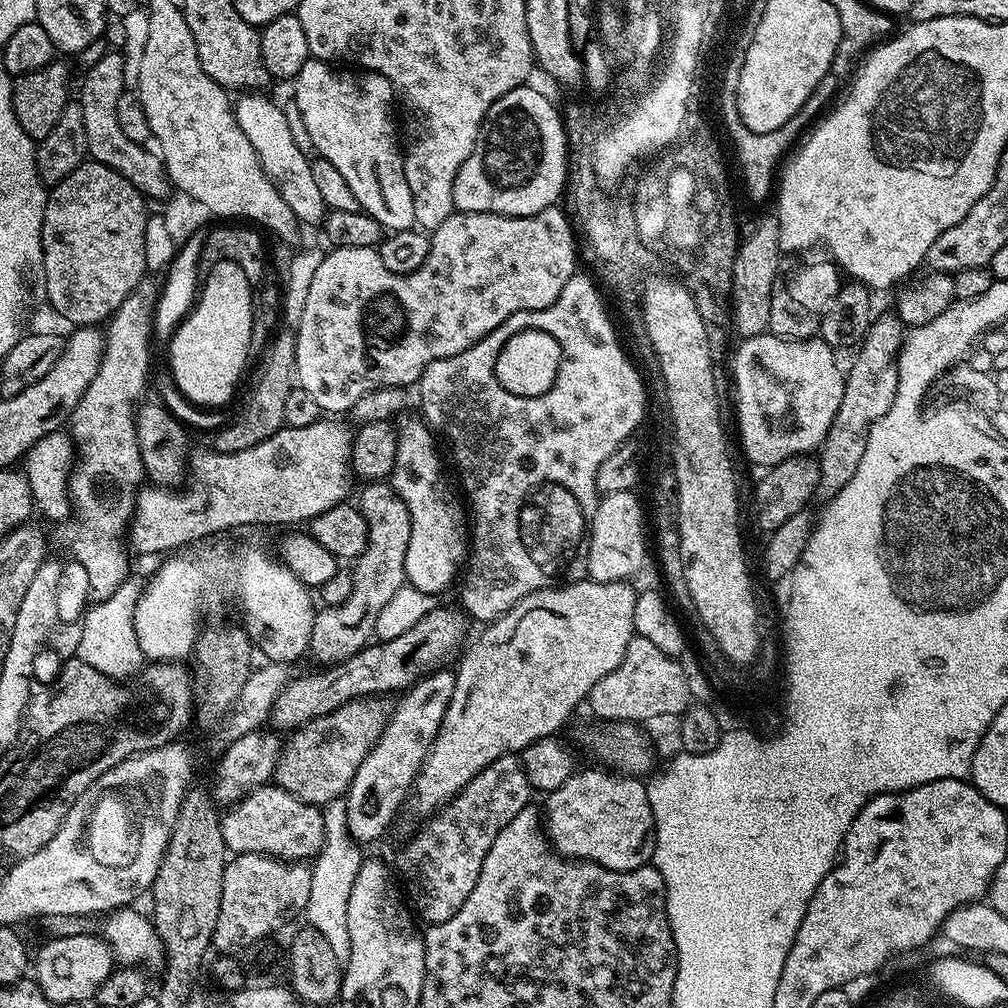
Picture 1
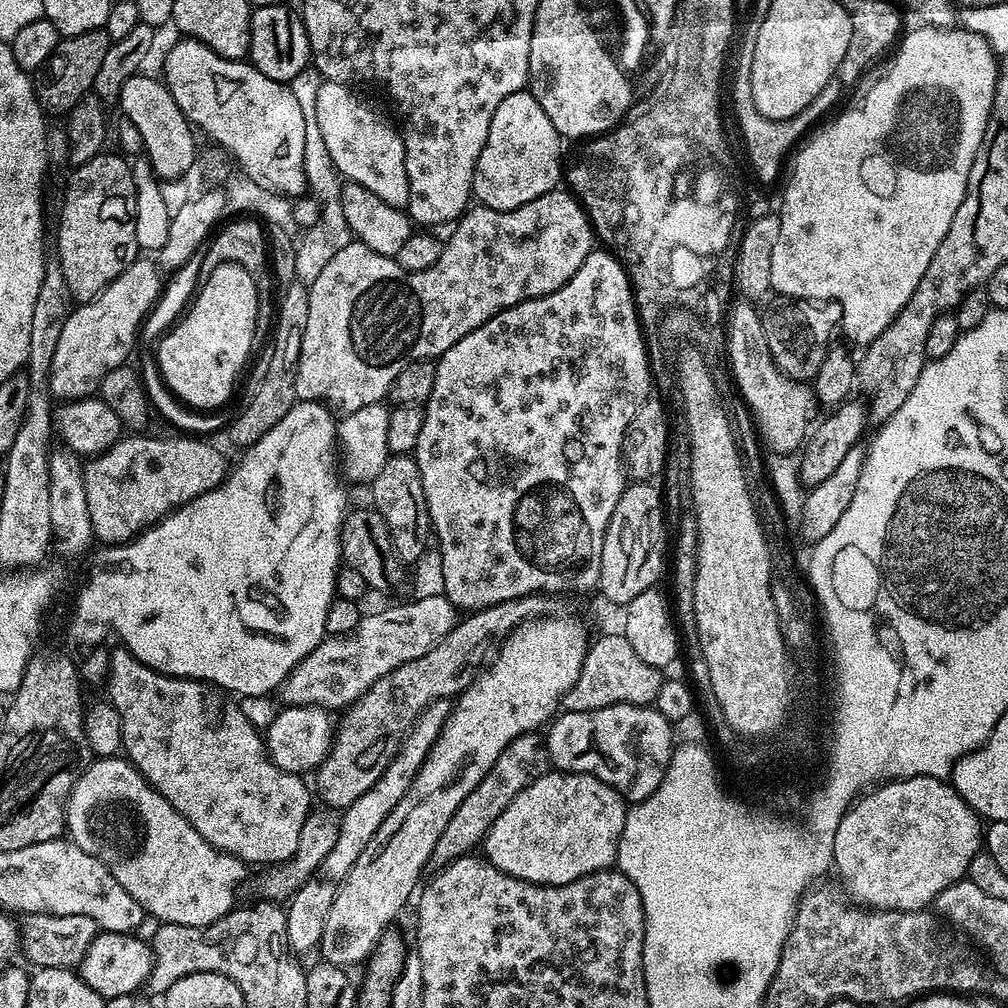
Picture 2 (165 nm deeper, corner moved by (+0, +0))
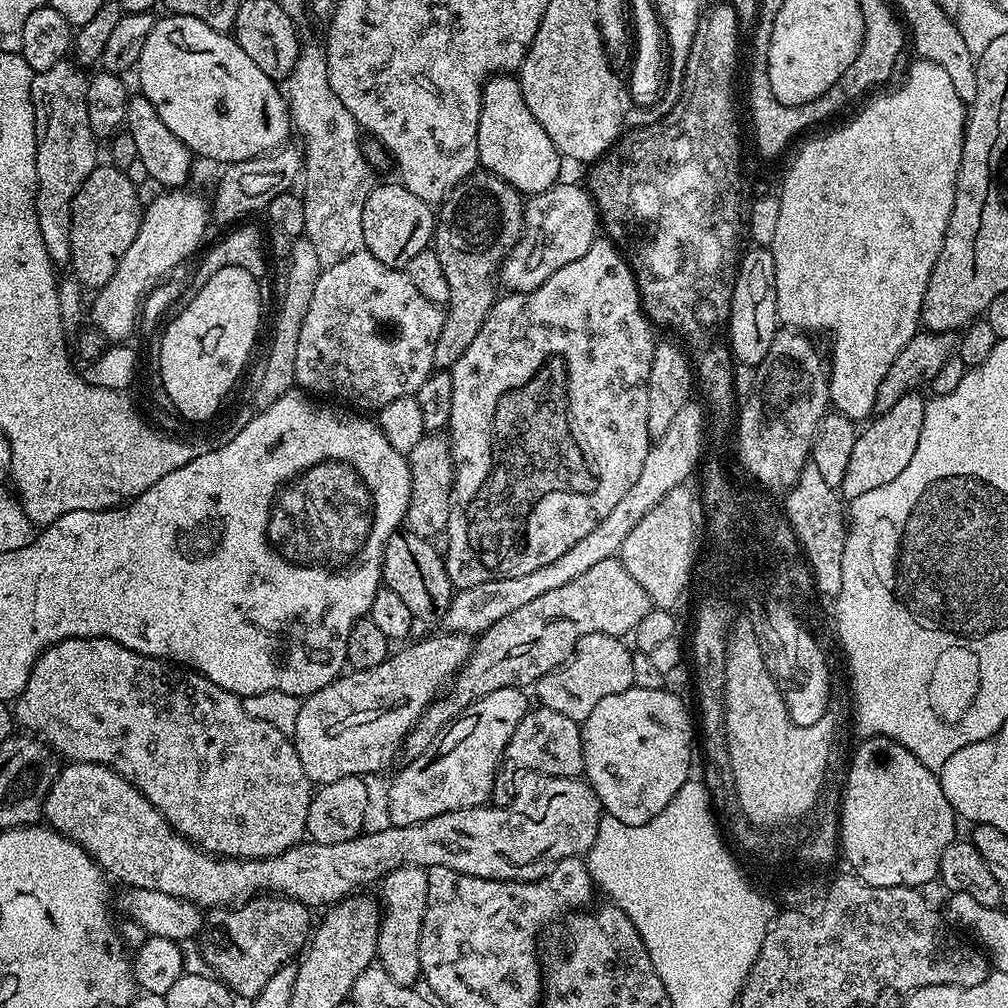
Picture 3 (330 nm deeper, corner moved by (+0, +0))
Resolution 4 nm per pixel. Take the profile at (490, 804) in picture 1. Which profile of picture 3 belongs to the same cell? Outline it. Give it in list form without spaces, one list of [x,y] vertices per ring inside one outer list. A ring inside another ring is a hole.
[[[533,707],[524,715],[522,722],[518,722],[504,751],[504,760],[520,768],[521,773],[541,772],[544,776],[579,777],[584,771],[580,730],[581,725],[566,718],[566,714],[558,714],[549,708]]]

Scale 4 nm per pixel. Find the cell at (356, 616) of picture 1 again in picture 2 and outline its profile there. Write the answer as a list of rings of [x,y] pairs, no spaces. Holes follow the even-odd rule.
[[[389,455],[388,461],[378,470],[378,474],[370,481],[372,500],[380,517],[386,522],[392,545],[405,565],[412,566],[419,556],[430,548],[430,525],[426,498],[422,494],[422,482],[418,474],[418,466],[411,455]]]

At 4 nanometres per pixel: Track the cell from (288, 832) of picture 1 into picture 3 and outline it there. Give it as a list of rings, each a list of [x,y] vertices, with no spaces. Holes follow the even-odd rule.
[[[71,636],[70,639],[47,648],[38,658],[38,662],[34,662],[26,686],[14,701],[14,720],[19,727],[21,724],[22,727],[37,732],[41,736],[39,739],[45,745],[48,743],[54,751],[64,752],[65,761],[77,764],[104,764],[108,768],[116,769],[168,819],[175,832],[179,832],[197,848],[203,848],[213,856],[221,858],[277,856],[305,839],[314,785],[308,779],[306,770],[302,770],[302,762],[296,753],[295,743],[288,734],[276,730],[269,722],[252,718],[243,709],[241,697],[222,690],[222,686],[210,682],[210,678],[206,678],[201,672],[194,672],[167,660],[157,660],[155,656],[135,652],[105,636],[94,638]]]

